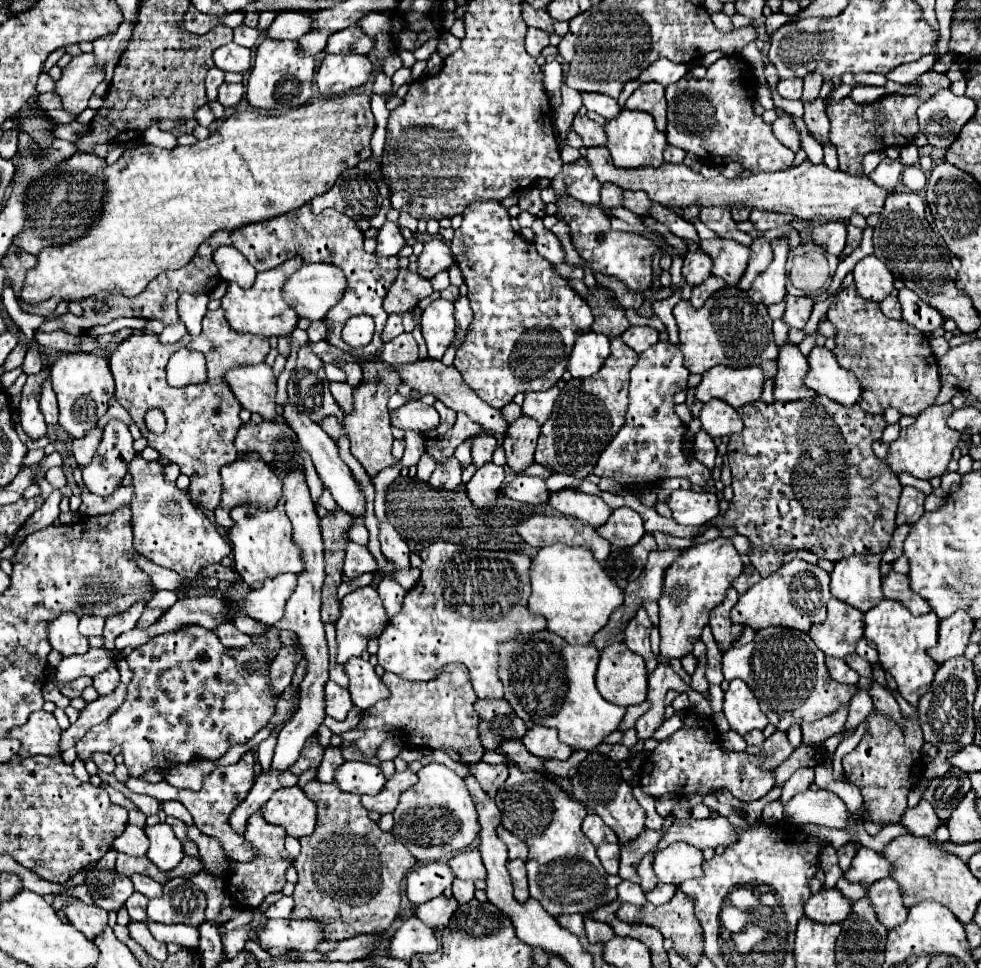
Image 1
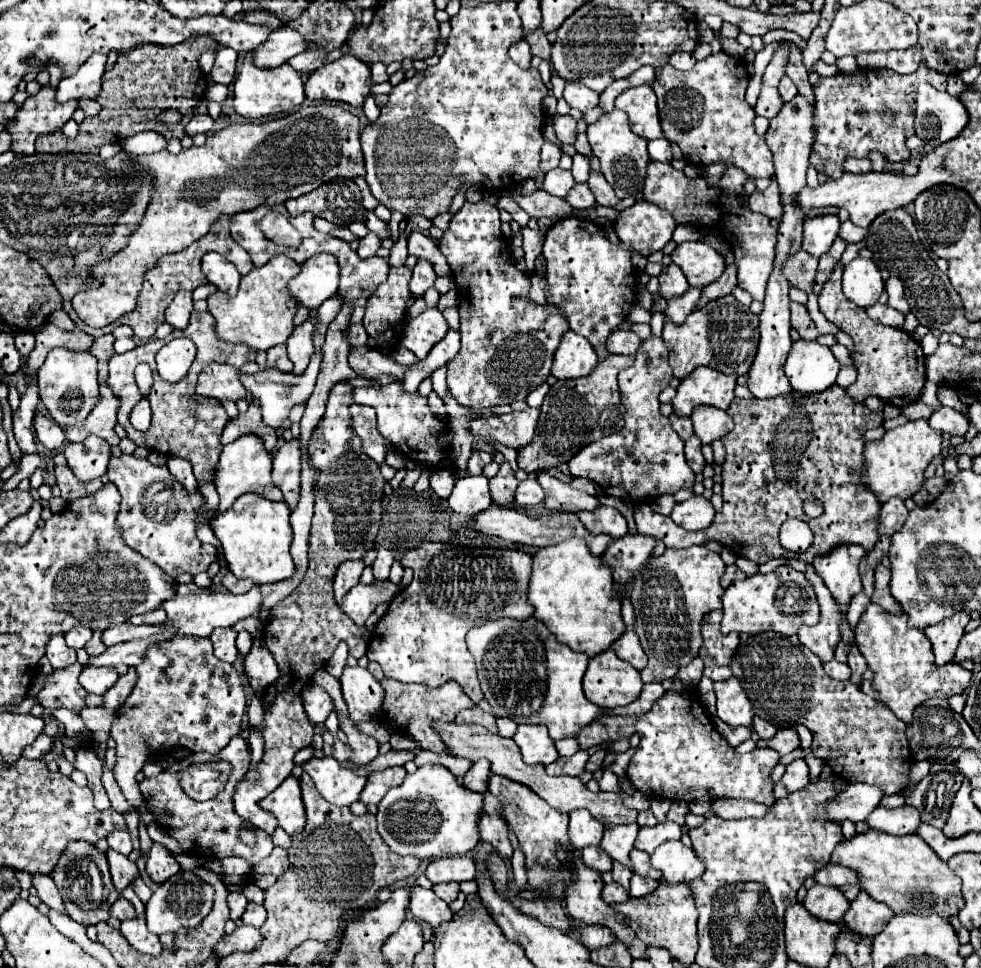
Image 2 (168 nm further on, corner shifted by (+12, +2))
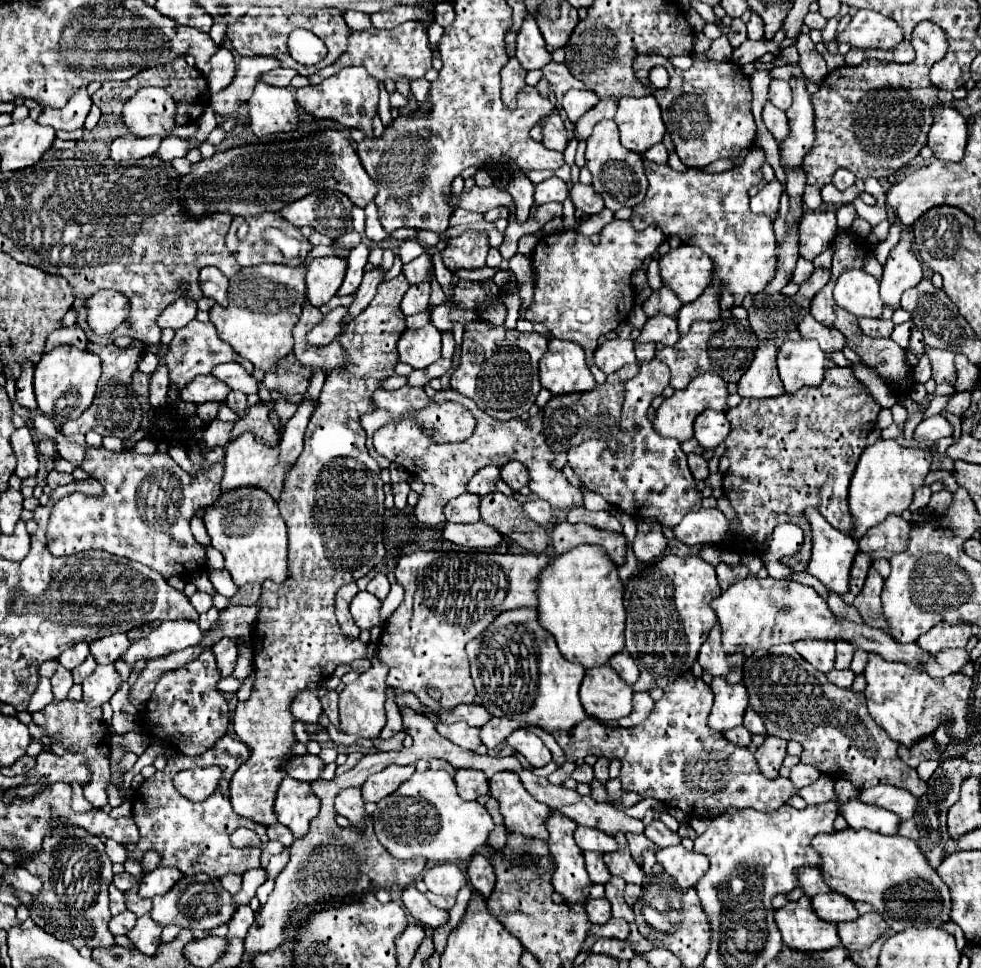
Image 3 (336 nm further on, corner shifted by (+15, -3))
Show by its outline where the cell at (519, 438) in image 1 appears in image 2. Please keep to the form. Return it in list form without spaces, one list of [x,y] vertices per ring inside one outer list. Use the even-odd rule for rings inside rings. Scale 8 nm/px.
[[[504,462],[500,466],[498,476],[490,478],[490,494],[492,494],[492,502],[506,506],[506,504],[514,504],[514,492],[516,492],[518,480],[514,478],[510,464]]]

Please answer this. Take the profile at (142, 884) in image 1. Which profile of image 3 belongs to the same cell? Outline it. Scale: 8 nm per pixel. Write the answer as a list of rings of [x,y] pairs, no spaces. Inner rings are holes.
[[[137,887],[125,891],[125,899],[127,899],[127,909],[133,911],[137,917],[141,917],[141,915],[145,915],[145,913],[151,911],[151,899],[143,899],[143,897],[139,897]]]

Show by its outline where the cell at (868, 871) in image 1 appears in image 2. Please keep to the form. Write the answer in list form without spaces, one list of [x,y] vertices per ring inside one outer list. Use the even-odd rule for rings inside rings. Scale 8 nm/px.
[[[826,864],[824,868],[816,870],[814,880],[818,884],[826,884],[826,886],[844,886],[844,884],[858,884],[858,876],[856,872],[852,872],[846,866],[836,866],[836,864]]]

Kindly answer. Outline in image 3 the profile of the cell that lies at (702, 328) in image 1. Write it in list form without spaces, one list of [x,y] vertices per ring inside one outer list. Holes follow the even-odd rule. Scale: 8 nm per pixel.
[[[715,319],[715,321],[695,321],[687,335],[683,335],[675,345],[657,345],[655,357],[661,359],[671,369],[671,387],[683,389],[689,385],[693,377],[699,373],[715,373],[725,383],[739,381],[743,371],[747,371],[749,363],[753,361],[757,349],[757,337],[747,319],[739,321],[731,319]]]

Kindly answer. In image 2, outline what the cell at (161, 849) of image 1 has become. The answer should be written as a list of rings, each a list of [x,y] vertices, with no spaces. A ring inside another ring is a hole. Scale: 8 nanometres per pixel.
[[[154,844],[148,854],[148,862],[146,862],[146,874],[150,876],[150,880],[156,884],[162,884],[178,872],[180,872],[180,866],[174,860],[174,856],[164,846]]]

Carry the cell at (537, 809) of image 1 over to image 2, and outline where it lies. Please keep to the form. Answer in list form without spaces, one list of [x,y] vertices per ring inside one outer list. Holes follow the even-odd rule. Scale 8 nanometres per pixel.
[[[492,776],[490,788],[488,788],[504,806],[504,818],[514,830],[520,848],[526,856],[526,872],[528,872],[528,884],[532,890],[538,890],[544,896],[552,894],[552,898],[562,898],[568,884],[572,884],[572,874],[568,868],[560,864],[556,858],[556,842],[562,842],[568,846],[568,814],[558,812],[556,808],[548,806],[536,792],[532,792],[528,786],[508,780],[504,776]]]

